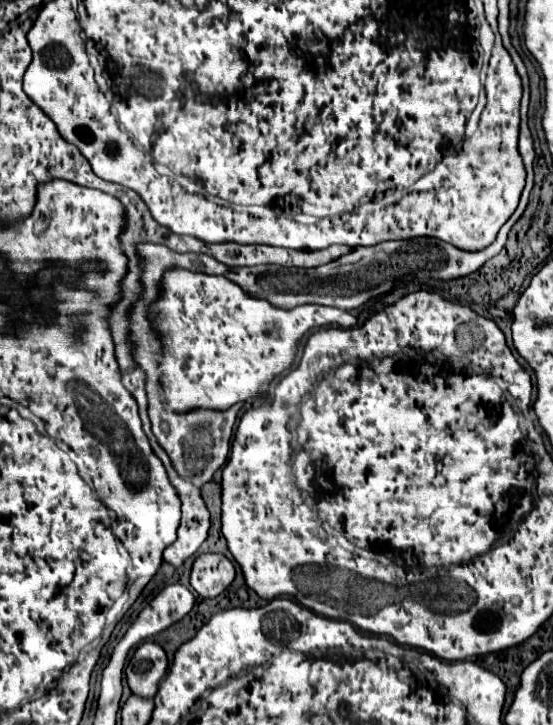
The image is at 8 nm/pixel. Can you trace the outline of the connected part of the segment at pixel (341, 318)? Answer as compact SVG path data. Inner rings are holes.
M169 270L161 282L161 298L151 306L155 326L163 340L163 360L161 360L161 382L165 388L167 408L177 412L187 412L191 408L213 408L225 410L237 402L255 398L267 390L267 382L291 366L297 340L311 328L339 324L341 328L355 326L355 316L345 310L303 304L293 310L275 308L265 300L247 296L237 284L223 276L209 276L189 270Z

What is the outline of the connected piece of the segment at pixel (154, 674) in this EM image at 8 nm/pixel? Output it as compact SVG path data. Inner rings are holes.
M143 642L125 668L131 692L143 698L153 698L159 682L167 674L167 666L169 660L165 650L157 642Z

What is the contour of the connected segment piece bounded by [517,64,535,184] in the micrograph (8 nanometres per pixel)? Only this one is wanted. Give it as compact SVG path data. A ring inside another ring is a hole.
M523 64L517 66L517 72L523 80L523 100L521 100L521 134L519 134L519 152L523 156L523 162L527 166L527 174L529 174L529 184L533 180L533 160L535 160L535 150L533 150L533 136L531 130L527 126L527 106L529 106L529 76L527 70L523 68Z

